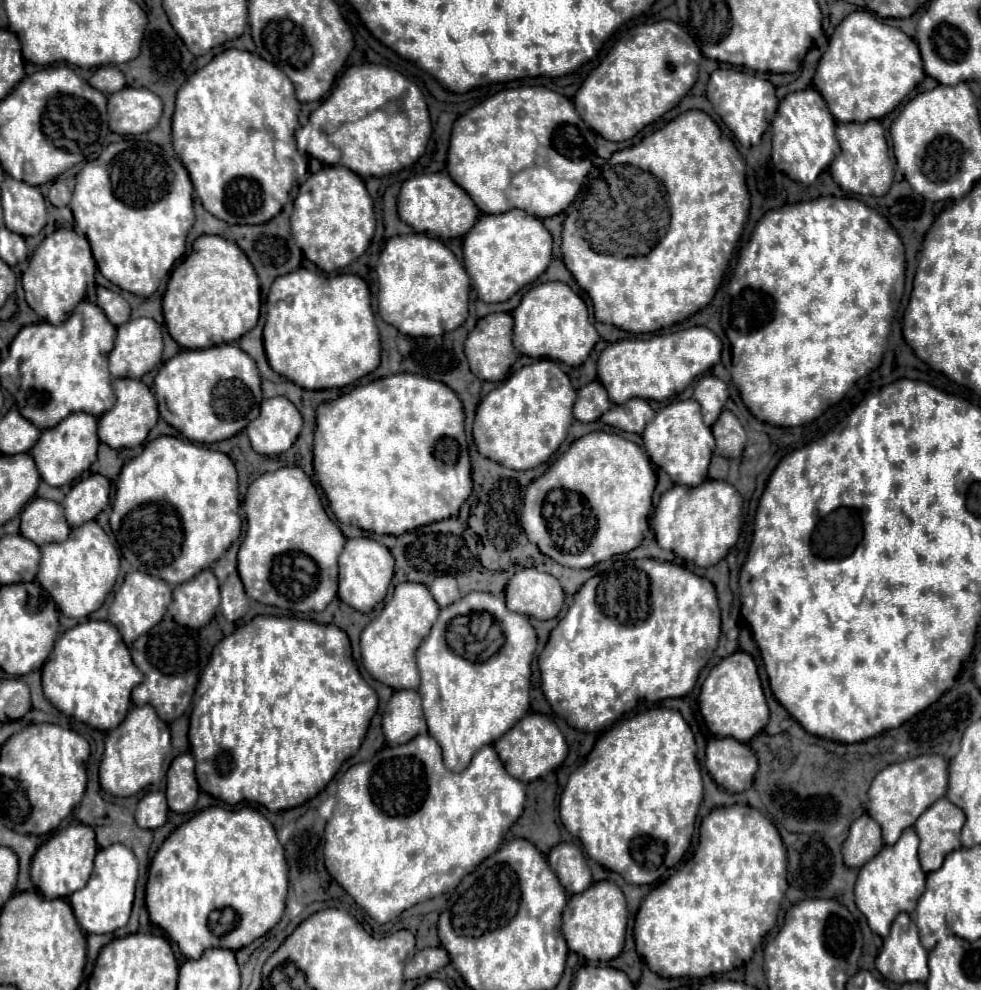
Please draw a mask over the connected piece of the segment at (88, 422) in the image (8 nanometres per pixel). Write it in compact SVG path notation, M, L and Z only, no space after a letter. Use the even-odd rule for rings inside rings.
M71 413L55 425L53 429L41 431L41 437L37 445L31 449L31 457L35 459L35 465L43 477L53 487L61 487L77 479L95 459L97 459L97 447L99 447L99 437L97 437L97 417L89 413Z

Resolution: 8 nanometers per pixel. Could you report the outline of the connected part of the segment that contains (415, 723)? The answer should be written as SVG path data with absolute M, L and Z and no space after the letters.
M395 691L385 709L383 733L389 745L403 745L417 733L427 733L427 723L421 709L421 697L417 691Z

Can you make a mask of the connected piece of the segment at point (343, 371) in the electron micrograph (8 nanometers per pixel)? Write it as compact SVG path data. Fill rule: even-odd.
M305 267L277 277L267 295L267 323L263 329L263 343L273 371L303 389L333 389L359 381L379 365L381 357L379 329L371 311L367 283L359 275L323 275Z

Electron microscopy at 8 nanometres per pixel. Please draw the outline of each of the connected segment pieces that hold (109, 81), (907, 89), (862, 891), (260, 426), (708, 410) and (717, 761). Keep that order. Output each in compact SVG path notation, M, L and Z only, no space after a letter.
M99 67L95 73L93 73L93 77L89 79L89 83L95 87L95 89L99 89L101 93L105 93L105 95L111 95L111 93L115 93L117 89L123 89L125 87L125 77L123 77L123 73L117 69L117 67Z
M853 11L835 27L829 39L829 47L819 59L813 85L825 97L837 121L865 123L869 119L881 119L887 113L891 113L923 79L925 79L925 71L921 65L921 53L917 49L917 43L909 35L905 35L897 27L879 21L879 17L869 11Z
M913 827L905 829L901 839L895 845L885 845L871 861L867 861L859 869L859 877L855 883L855 903L859 911L867 917L869 927L873 933L887 937L889 925L897 913L907 911L911 913L917 905L917 899L925 891L925 873L919 865L917 857L919 837Z
M271 397L261 403L261 413L247 425L251 447L261 455L281 455L299 437L303 417L287 397Z
M703 375L695 383L693 397L701 405L701 415L703 415L705 425L711 427L717 421L727 397L729 397L729 393L727 393L727 385L719 377Z
M717 737L707 743L705 767L717 785L721 785L727 791L737 793L737 791L745 791L747 787L753 785L753 777L757 771L757 757L751 751L751 747L741 741L733 741L733 737Z

